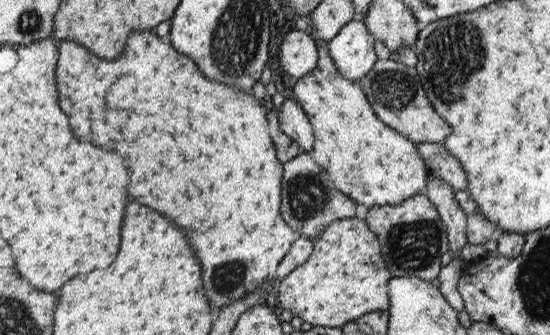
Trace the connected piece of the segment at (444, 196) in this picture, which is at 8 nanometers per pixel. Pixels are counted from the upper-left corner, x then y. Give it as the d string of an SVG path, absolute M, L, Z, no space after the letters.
M427 172L423 194L437 209L439 218L447 232L447 252L459 254L461 247L466 243L466 214L453 198L454 191L447 186L447 182Z

